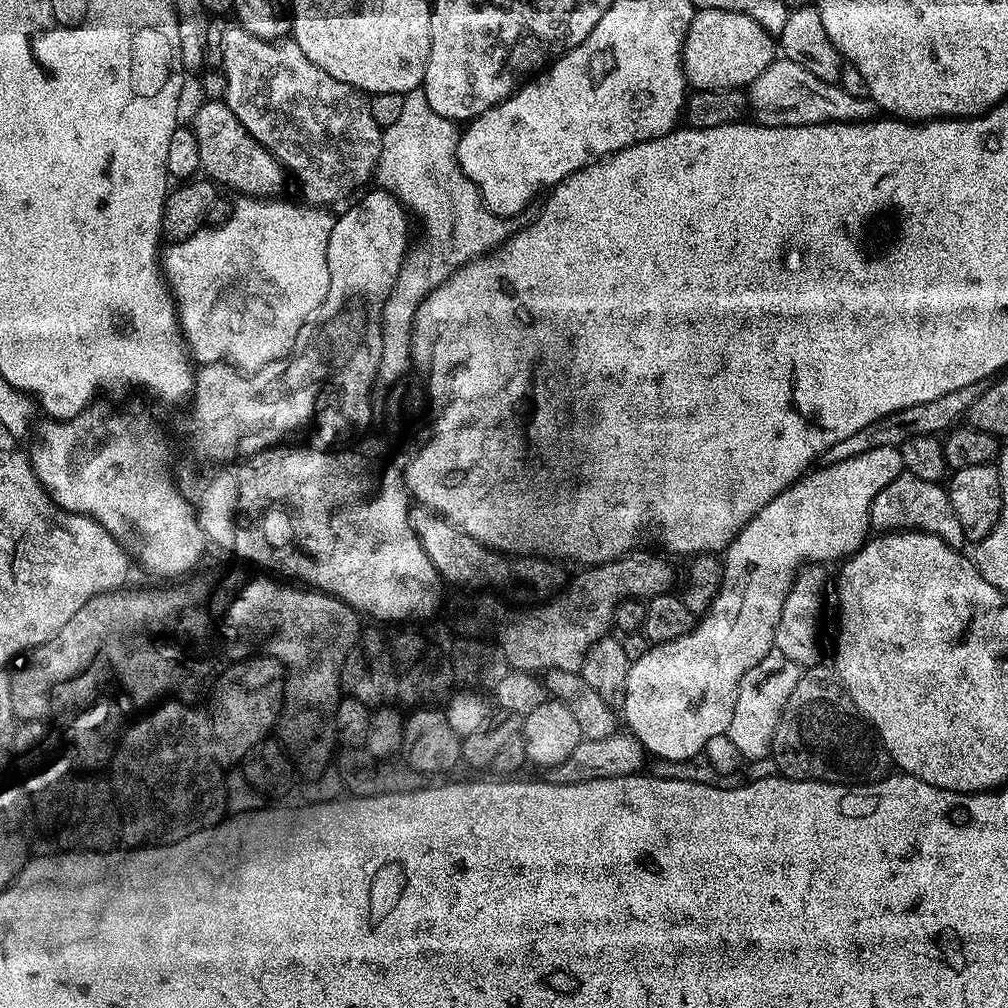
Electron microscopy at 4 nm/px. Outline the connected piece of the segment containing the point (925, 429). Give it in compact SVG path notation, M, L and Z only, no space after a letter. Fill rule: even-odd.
M983 383L962 386L962 390L950 390L950 394L942 394L942 398L934 398L934 402L922 402L916 406L906 406L902 410L886 414L882 418L870 422L868 426L862 426L862 430L858 430L858 434L850 434L850 438L842 438L842 442L838 442L838 446L830 446L830 450L826 453L827 459L842 461L852 458L854 454L864 454L866 450L878 446L897 447L911 436L934 436L947 433L959 421L956 420L959 416L961 419L972 409L974 402L978 402L978 398L984 390Z

